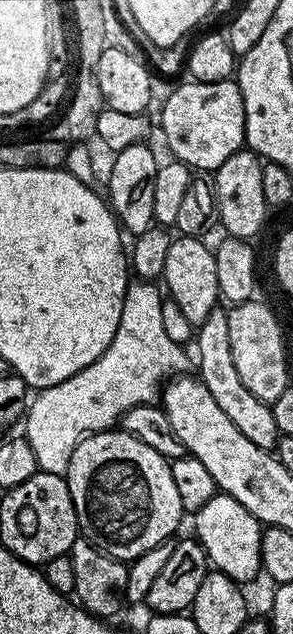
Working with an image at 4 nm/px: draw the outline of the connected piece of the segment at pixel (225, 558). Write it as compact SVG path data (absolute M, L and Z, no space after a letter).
M216 493L204 508L193 511L193 537L204 548L209 565L228 576L233 582L247 584L257 575L261 575L261 538L264 527L261 522L232 496Z

